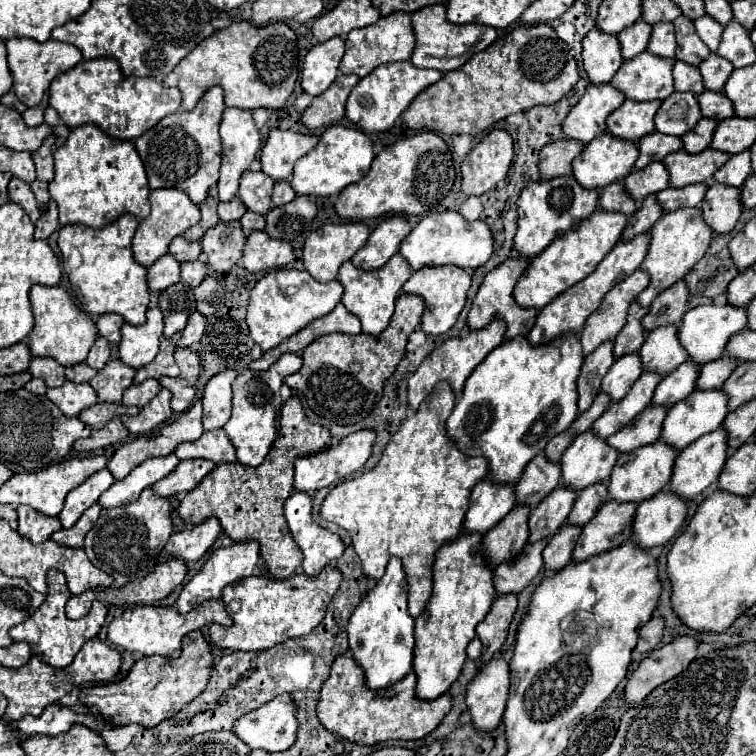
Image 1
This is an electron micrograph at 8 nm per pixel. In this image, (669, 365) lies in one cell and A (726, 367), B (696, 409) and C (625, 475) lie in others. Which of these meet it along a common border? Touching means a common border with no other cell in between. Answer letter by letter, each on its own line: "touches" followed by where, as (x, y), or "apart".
A: apart
B: apart
C: apart

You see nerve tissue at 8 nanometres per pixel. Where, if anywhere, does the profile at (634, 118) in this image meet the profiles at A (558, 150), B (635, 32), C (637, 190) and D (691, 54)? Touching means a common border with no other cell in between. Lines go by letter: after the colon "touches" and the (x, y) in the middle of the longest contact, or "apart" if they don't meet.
A: apart
B: apart
C: apart
D: apart

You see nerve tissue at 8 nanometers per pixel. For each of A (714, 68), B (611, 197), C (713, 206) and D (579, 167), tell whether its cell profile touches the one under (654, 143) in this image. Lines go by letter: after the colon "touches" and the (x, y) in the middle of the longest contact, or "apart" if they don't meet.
A: apart
B: apart
C: apart
D: touches (637, 156)

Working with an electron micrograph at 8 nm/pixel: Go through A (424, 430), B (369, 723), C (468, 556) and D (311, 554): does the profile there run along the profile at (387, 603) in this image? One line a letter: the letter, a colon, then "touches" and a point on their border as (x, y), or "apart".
A: touches (406, 580)
B: touches (381, 688)
C: touches (414, 644)
D: apart

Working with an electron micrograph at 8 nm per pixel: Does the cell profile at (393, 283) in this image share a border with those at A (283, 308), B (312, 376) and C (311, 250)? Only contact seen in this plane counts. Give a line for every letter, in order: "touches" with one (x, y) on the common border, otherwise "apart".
A: touches (342, 289)
B: touches (389, 320)
C: touches (341, 266)

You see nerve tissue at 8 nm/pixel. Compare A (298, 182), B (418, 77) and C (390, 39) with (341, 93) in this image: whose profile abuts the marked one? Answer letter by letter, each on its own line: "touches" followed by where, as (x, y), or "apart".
A: touches (327, 126)
B: touches (348, 97)
C: touches (351, 73)

